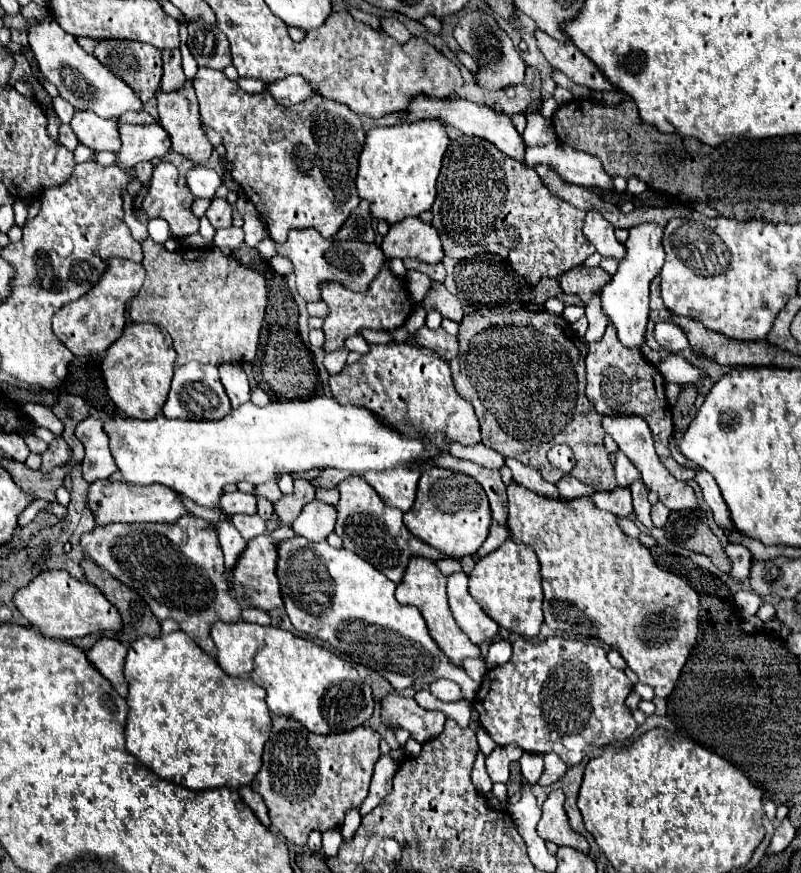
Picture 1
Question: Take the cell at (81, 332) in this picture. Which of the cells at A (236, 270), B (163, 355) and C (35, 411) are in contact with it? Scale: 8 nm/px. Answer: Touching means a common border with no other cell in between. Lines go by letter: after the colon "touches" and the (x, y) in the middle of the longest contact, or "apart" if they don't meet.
A: touches (141, 285)
B: touches (113, 342)
C: apart

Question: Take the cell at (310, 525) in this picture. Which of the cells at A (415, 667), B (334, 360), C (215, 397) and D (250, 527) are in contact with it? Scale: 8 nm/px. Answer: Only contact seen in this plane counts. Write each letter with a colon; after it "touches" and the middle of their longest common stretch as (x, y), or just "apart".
A: touches (307, 538)
B: apart
C: apart
D: apart

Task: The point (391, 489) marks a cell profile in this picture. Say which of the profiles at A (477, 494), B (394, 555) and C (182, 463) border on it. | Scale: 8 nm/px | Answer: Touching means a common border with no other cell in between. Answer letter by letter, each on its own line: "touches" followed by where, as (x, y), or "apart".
A: touches (415, 493)
B: touches (378, 494)
C: touches (390, 468)

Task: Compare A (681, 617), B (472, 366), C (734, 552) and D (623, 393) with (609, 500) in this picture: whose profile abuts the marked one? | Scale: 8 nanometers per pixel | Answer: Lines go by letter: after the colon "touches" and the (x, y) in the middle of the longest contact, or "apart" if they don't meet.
A: touches (603, 509)
B: touches (607, 489)
C: apart
D: apart

